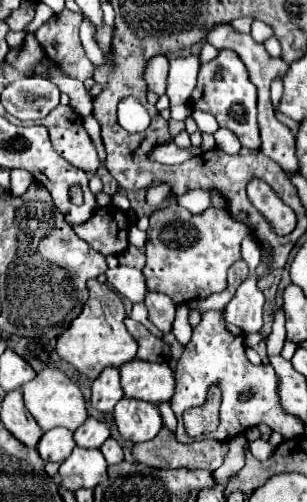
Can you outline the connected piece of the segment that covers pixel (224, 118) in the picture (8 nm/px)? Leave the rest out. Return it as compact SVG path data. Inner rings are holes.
M222 50L214 62L200 66L198 84L192 92L190 106L212 114L222 128L228 128L238 136L242 146L250 150L260 150L260 132L256 120L256 86L248 80L246 66L232 50ZM216 70L220 70L220 80L216 80Z

